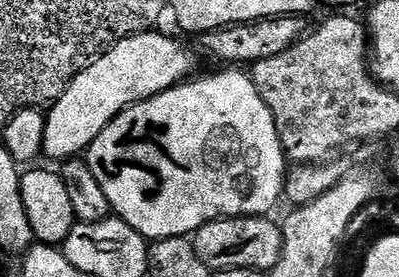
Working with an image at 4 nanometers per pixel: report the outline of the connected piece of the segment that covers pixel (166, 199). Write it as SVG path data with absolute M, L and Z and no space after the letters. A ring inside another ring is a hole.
M221 69L218 75L205 75L202 79L193 77L186 82L178 83L169 91L145 99L133 107L126 107L101 130L99 137L95 137L95 141L89 146L87 152L89 168L91 173L95 173L95 181L99 181L103 193L107 193L107 201L112 214L127 225L134 227L141 235L145 236L146 240L170 239L176 235L189 237L205 223L209 223L213 219L224 219L231 215L260 215L265 217L270 214L269 210L276 205L277 201L280 202L287 174L285 151L281 148L279 133L275 129L275 121L271 117L271 109L267 109L267 105L263 105L263 97L259 97L252 78L246 72L244 75L241 71L244 70Z

